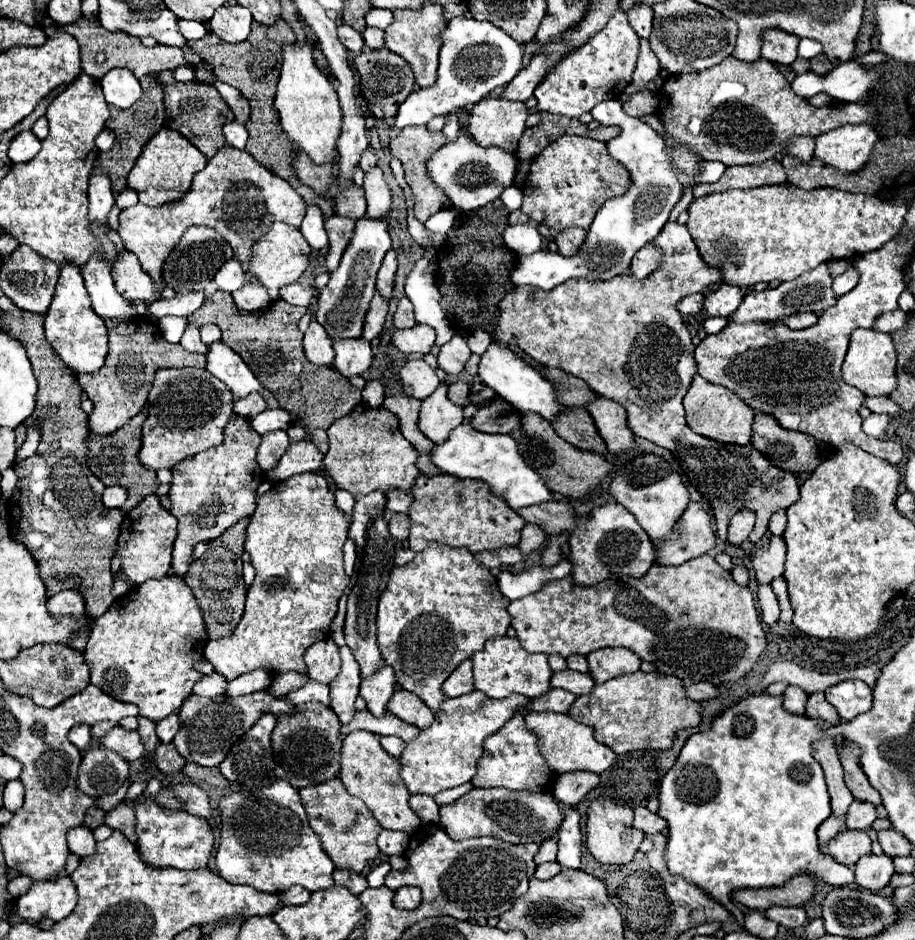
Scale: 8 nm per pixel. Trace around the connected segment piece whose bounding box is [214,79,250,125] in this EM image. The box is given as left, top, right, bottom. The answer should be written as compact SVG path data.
M216 79L214 85L216 85L216 89L220 91L222 99L228 103L228 107L230 107L230 111L234 113L236 121L242 123L242 125L246 125L246 123L250 121L250 105L248 105L248 101L244 99L244 95L242 95L238 89L234 89L234 87L220 83L218 79Z

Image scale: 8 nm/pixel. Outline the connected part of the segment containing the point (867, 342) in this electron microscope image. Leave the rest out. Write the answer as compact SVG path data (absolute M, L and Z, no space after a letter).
M854 329L842 363L842 379L864 395L890 395L896 389L896 351L890 335L874 329Z

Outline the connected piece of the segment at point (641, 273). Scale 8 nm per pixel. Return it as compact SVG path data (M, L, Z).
M650 243L644 249L640 249L640 253L636 253L630 269L638 279L644 279L658 267L658 261L660 261L660 249Z

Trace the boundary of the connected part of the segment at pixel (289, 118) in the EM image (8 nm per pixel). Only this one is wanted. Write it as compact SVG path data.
M288 43L282 51L282 69L278 79L278 91L274 101L282 129L288 133L292 143L302 149L314 163L328 163L336 159L336 141L342 127L342 111L338 105L338 95L332 83L318 71L312 59L312 49L308 43Z

